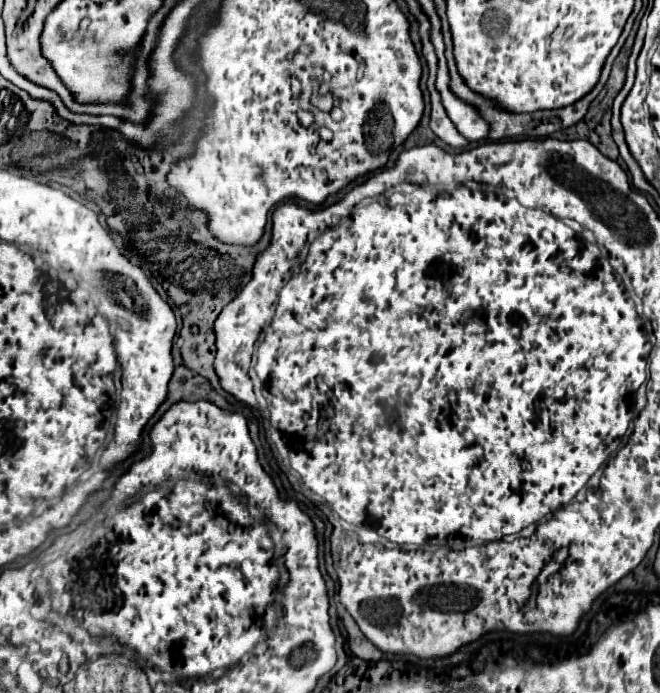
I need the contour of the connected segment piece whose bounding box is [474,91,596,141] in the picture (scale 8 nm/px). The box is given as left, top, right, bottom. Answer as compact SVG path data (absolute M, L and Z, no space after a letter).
M596 91L590 93L588 97L584 95L580 101L568 105L568 107L560 107L560 109L550 109L550 111L534 111L534 113L510 113L506 109L500 109L500 105L494 105L492 99L488 101L486 97L482 97L478 103L474 103L476 107L480 107L480 115L490 123L490 133L488 137L492 141L500 141L500 139L510 139L510 137L546 137L558 129L570 127L576 121L580 121L590 105L590 101L596 97Z

